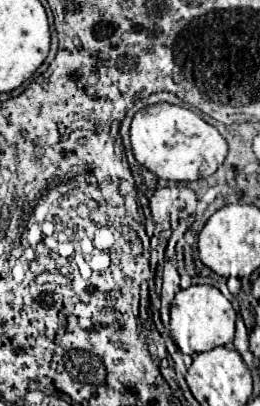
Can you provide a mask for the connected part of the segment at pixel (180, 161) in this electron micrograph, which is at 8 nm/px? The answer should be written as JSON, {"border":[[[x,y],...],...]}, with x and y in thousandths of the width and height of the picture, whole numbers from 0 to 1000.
{"border":[[[592,254],[538,268],[500,308],[500,347],[523,397],[638,446],[754,446],[815,431],[869,392],[877,352],[838,318],[723,264]]]}

